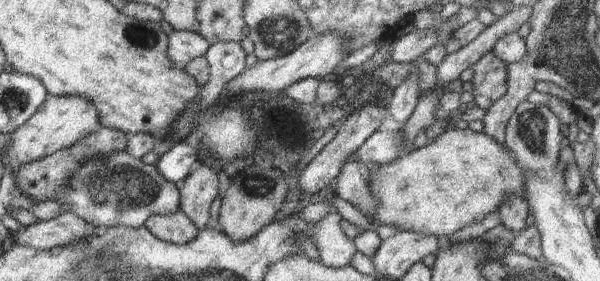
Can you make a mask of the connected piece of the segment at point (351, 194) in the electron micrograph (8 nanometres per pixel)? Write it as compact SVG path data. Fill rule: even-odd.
M350 153L339 169L339 174L333 180L336 196L350 202L369 222L374 222L374 210L378 201L368 187L370 170L365 163L358 161L355 153Z

